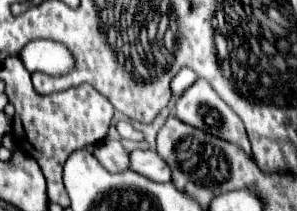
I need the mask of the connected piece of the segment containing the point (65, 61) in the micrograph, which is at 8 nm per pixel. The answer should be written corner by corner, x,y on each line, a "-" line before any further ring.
32,40
20,52
20,60
28,72
46,72
52,76
64,76
74,70
72,52
56,40

